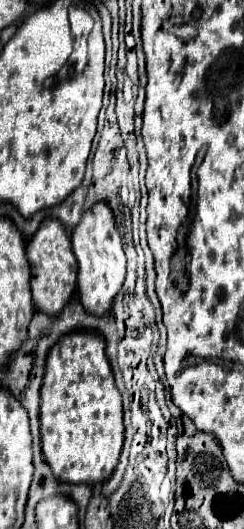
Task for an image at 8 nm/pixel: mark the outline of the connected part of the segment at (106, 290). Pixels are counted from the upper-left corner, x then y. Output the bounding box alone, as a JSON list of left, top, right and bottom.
[72,201,126,315]

